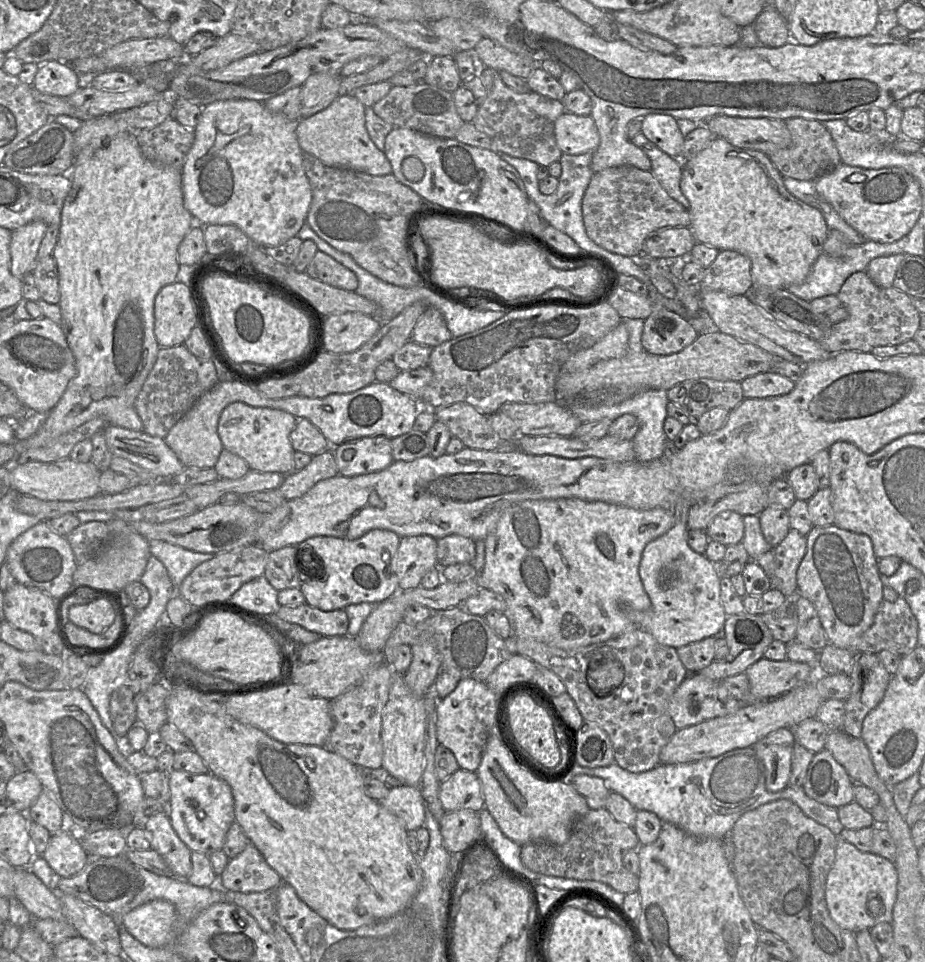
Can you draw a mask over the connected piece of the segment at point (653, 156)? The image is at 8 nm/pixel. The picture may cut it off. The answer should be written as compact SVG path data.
M642 132L634 136L631 142L641 148L649 157L651 171L668 195L689 210L690 202L680 187L683 161L681 159L675 159L663 152Z

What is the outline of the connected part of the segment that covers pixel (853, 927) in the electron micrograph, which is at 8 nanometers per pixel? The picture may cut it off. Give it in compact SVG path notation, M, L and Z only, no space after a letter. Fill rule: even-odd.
M838 837L835 861L826 879L825 899L831 918L841 928L857 933L881 922L892 923L897 884L893 862L872 852L862 852Z

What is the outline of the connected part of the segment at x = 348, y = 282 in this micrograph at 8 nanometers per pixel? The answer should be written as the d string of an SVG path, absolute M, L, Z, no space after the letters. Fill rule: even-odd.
M319 250L305 273L315 280L346 291L355 292L358 286L357 276L351 270Z

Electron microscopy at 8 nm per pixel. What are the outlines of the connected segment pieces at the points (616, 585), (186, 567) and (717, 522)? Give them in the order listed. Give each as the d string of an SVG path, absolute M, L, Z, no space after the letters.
M577 498L515 502L501 513L495 526L484 539L485 563L481 572L474 571L469 578L457 583L442 580L433 589L419 585L408 590L398 590L375 605L362 624L356 640L364 651L381 653L390 634L403 621L407 607L422 605L433 612L446 610L462 605L480 589L488 589L503 597L515 637L529 637L563 650L575 650L605 642L636 629L621 609L623 603L637 611L650 609L651 600L639 576L641 556L649 542L668 532L674 524L673 513L663 507L639 510Z
M162 540L148 541L151 555L165 566L176 593L182 581L194 568L215 556L212 553L191 551Z
M722 512L713 518L705 532L710 540L725 546L737 544L744 535L743 516L737 512Z

